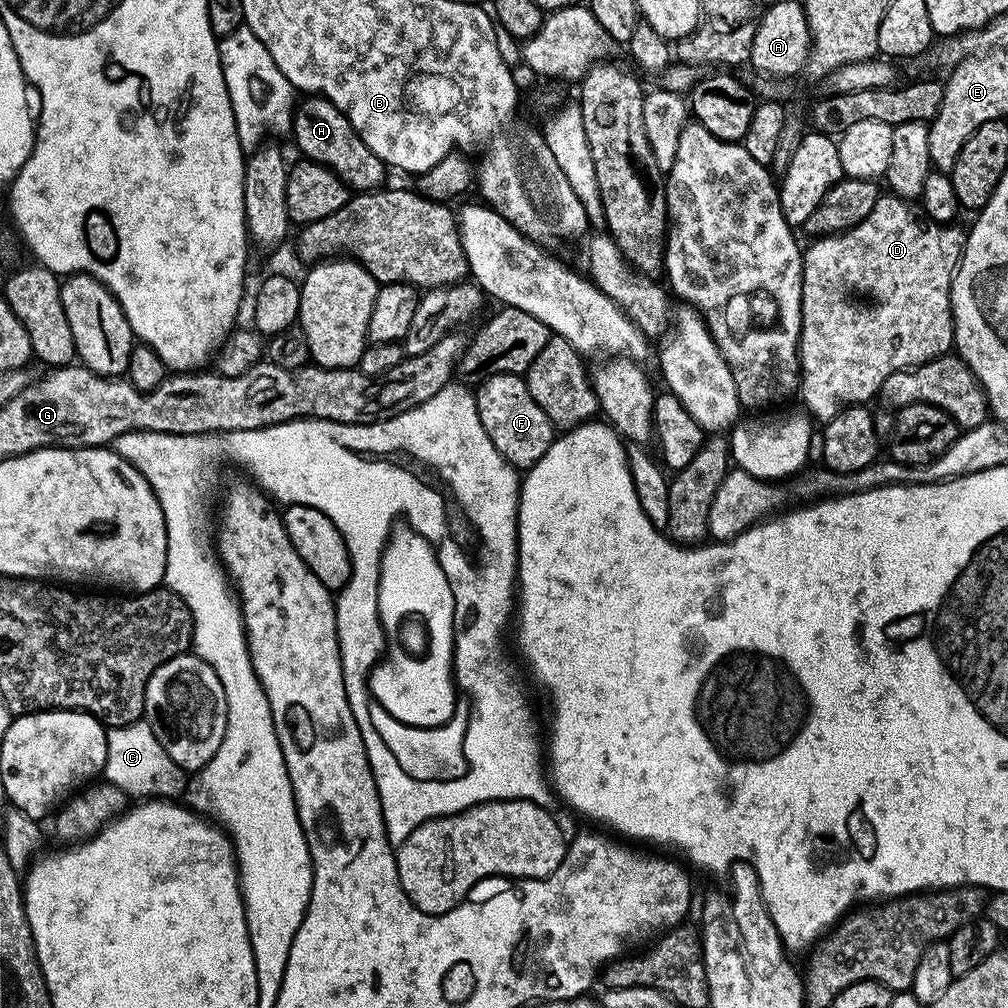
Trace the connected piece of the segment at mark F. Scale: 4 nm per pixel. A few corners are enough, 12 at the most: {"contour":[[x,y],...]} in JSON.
{"contour":[[515,372],[475,389],[482,430],[517,470],[558,432]]}

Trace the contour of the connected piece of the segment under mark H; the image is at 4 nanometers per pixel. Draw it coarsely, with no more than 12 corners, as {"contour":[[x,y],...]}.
{"contour":[[324,96],[297,103],[301,157],[349,190],[385,183],[386,165]]}

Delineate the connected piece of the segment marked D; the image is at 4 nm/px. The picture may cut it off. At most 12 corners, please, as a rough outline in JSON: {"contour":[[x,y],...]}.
{"contour":[[881,194],[803,249],[816,422],[953,347],[963,231]]}

